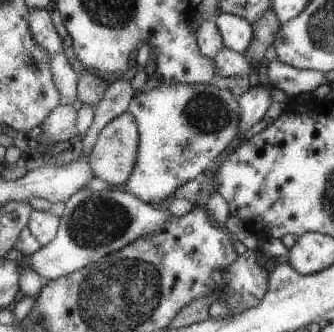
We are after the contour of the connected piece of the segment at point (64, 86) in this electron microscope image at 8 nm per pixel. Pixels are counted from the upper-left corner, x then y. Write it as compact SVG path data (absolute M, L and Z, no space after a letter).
M62 51L51 54L49 61L48 66L52 73L52 80L59 94L59 104L71 106L77 99L76 81L78 75L69 66L67 58L65 58Z

